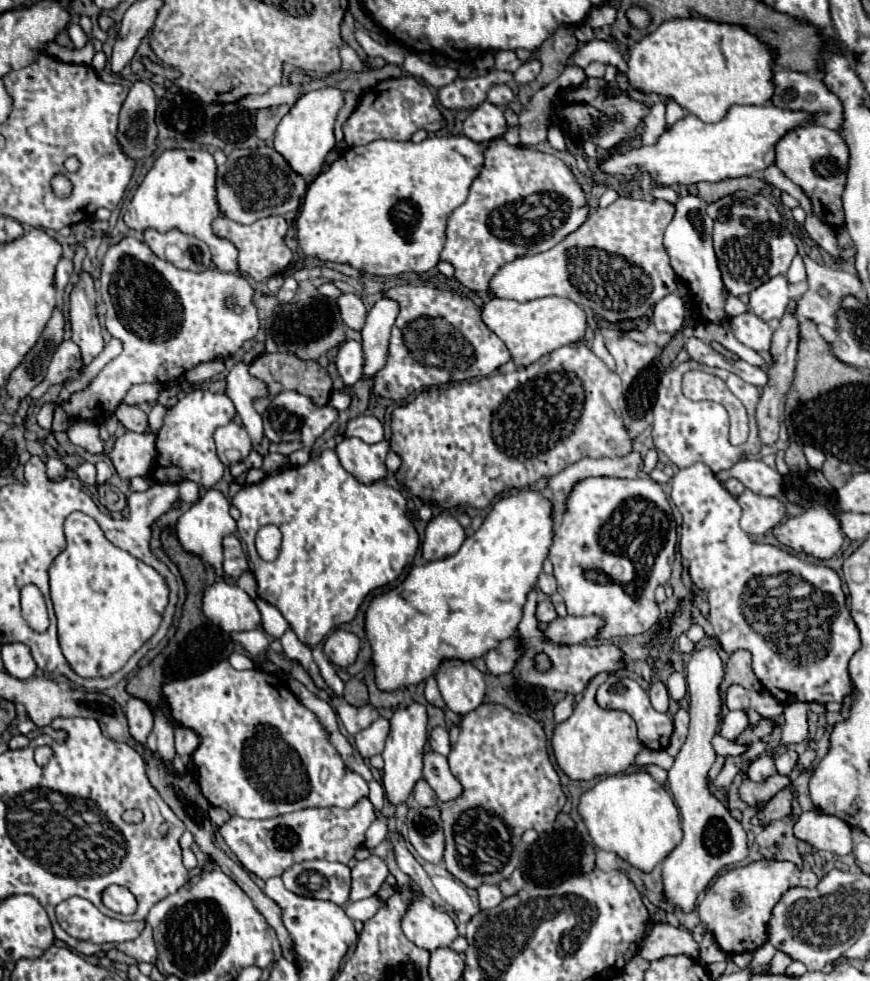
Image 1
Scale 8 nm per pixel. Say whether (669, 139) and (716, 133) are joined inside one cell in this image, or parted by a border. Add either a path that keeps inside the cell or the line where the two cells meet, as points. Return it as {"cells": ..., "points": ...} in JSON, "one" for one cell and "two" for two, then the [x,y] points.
{"cells":"one","points":[[692,141]]}

